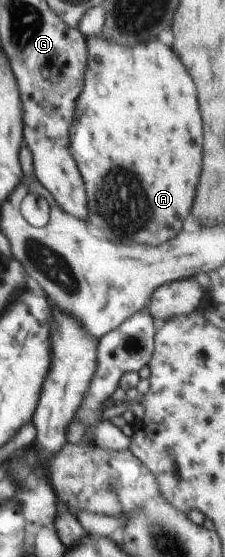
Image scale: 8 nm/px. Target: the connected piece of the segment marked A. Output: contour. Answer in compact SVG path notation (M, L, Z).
M103 36L99 37L91 37L87 40L88 63L83 90L76 100L75 122L71 123L71 128L69 129L69 148L84 180L88 200L88 218L86 222L91 222L97 228L101 228L107 239L114 243L137 243L156 247L171 240L171 238L174 239L176 237L175 234L178 235L183 229L188 227L189 222L185 218L189 218L189 221L191 219L189 214L191 214L195 188L197 188L197 182L199 182L199 176L201 176L201 164L203 164L203 124L201 124L195 84L193 84L191 76L185 72L185 68L179 62L179 58L171 52L171 48L167 48L159 40L151 40L151 42L146 42L142 45L126 47L119 44L111 44Z

